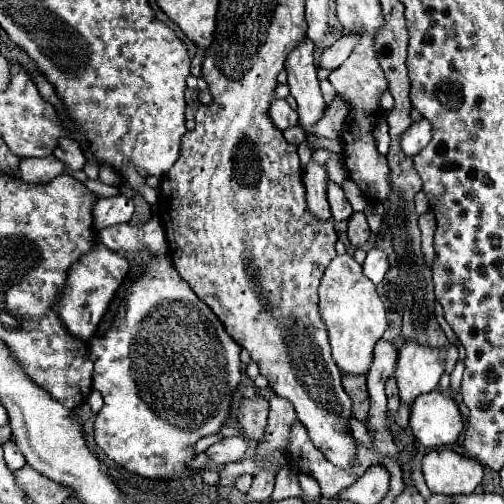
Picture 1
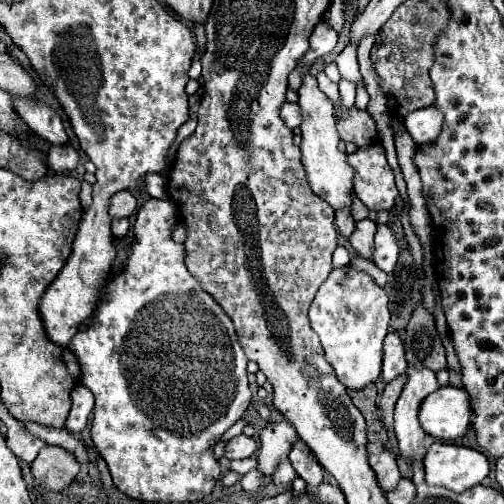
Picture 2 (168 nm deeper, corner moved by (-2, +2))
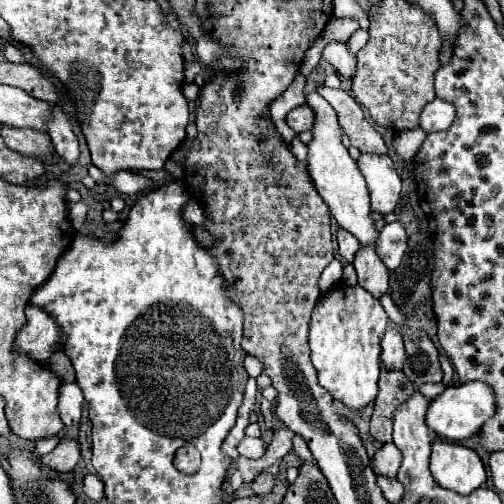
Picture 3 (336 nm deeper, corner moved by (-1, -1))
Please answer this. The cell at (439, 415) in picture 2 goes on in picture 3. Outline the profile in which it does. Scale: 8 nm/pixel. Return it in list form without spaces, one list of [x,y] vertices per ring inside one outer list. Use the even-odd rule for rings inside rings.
[[[466,382],[460,386],[450,386],[446,388],[440,396],[436,396],[426,414],[426,424],[430,430],[434,430],[438,436],[448,438],[448,440],[466,440],[472,434],[480,432],[482,424],[494,416],[496,412],[496,398],[494,390],[484,384],[484,382]]]

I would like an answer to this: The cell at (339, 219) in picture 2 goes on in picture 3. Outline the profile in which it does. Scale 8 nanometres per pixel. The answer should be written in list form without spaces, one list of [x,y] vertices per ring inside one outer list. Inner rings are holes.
[[[338,230],[336,238],[338,238],[338,254],[346,262],[352,262],[354,256],[356,256],[356,252],[358,252],[358,248],[360,248],[360,242],[352,234],[348,234],[346,230]]]

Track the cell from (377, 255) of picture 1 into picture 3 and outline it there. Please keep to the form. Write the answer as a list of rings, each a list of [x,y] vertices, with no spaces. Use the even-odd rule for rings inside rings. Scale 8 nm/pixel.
[[[402,222],[386,224],[384,230],[380,232],[380,238],[376,242],[376,252],[388,270],[396,270],[400,266],[402,256],[406,252],[406,240],[408,236]]]

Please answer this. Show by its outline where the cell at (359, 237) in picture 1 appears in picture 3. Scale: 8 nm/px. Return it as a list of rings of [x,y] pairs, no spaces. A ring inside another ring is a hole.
[[[362,246],[356,252],[354,258],[354,268],[358,274],[358,286],[364,290],[370,290],[374,298],[380,298],[382,294],[388,292],[388,270],[384,262],[378,258],[374,246]]]

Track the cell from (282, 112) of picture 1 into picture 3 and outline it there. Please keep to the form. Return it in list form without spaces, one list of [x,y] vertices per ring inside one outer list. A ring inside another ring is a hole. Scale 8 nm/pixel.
[[[302,104],[294,110],[288,112],[286,116],[286,122],[288,126],[294,130],[294,132],[306,132],[306,130],[312,130],[314,128],[314,122],[316,122],[316,114],[314,110],[308,106],[308,104]]]

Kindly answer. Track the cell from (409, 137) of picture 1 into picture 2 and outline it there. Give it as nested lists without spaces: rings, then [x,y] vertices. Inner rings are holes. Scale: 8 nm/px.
[[[435,107],[419,109],[405,117],[405,129],[413,137],[415,145],[433,143],[441,131],[441,125],[443,125],[443,115]]]

